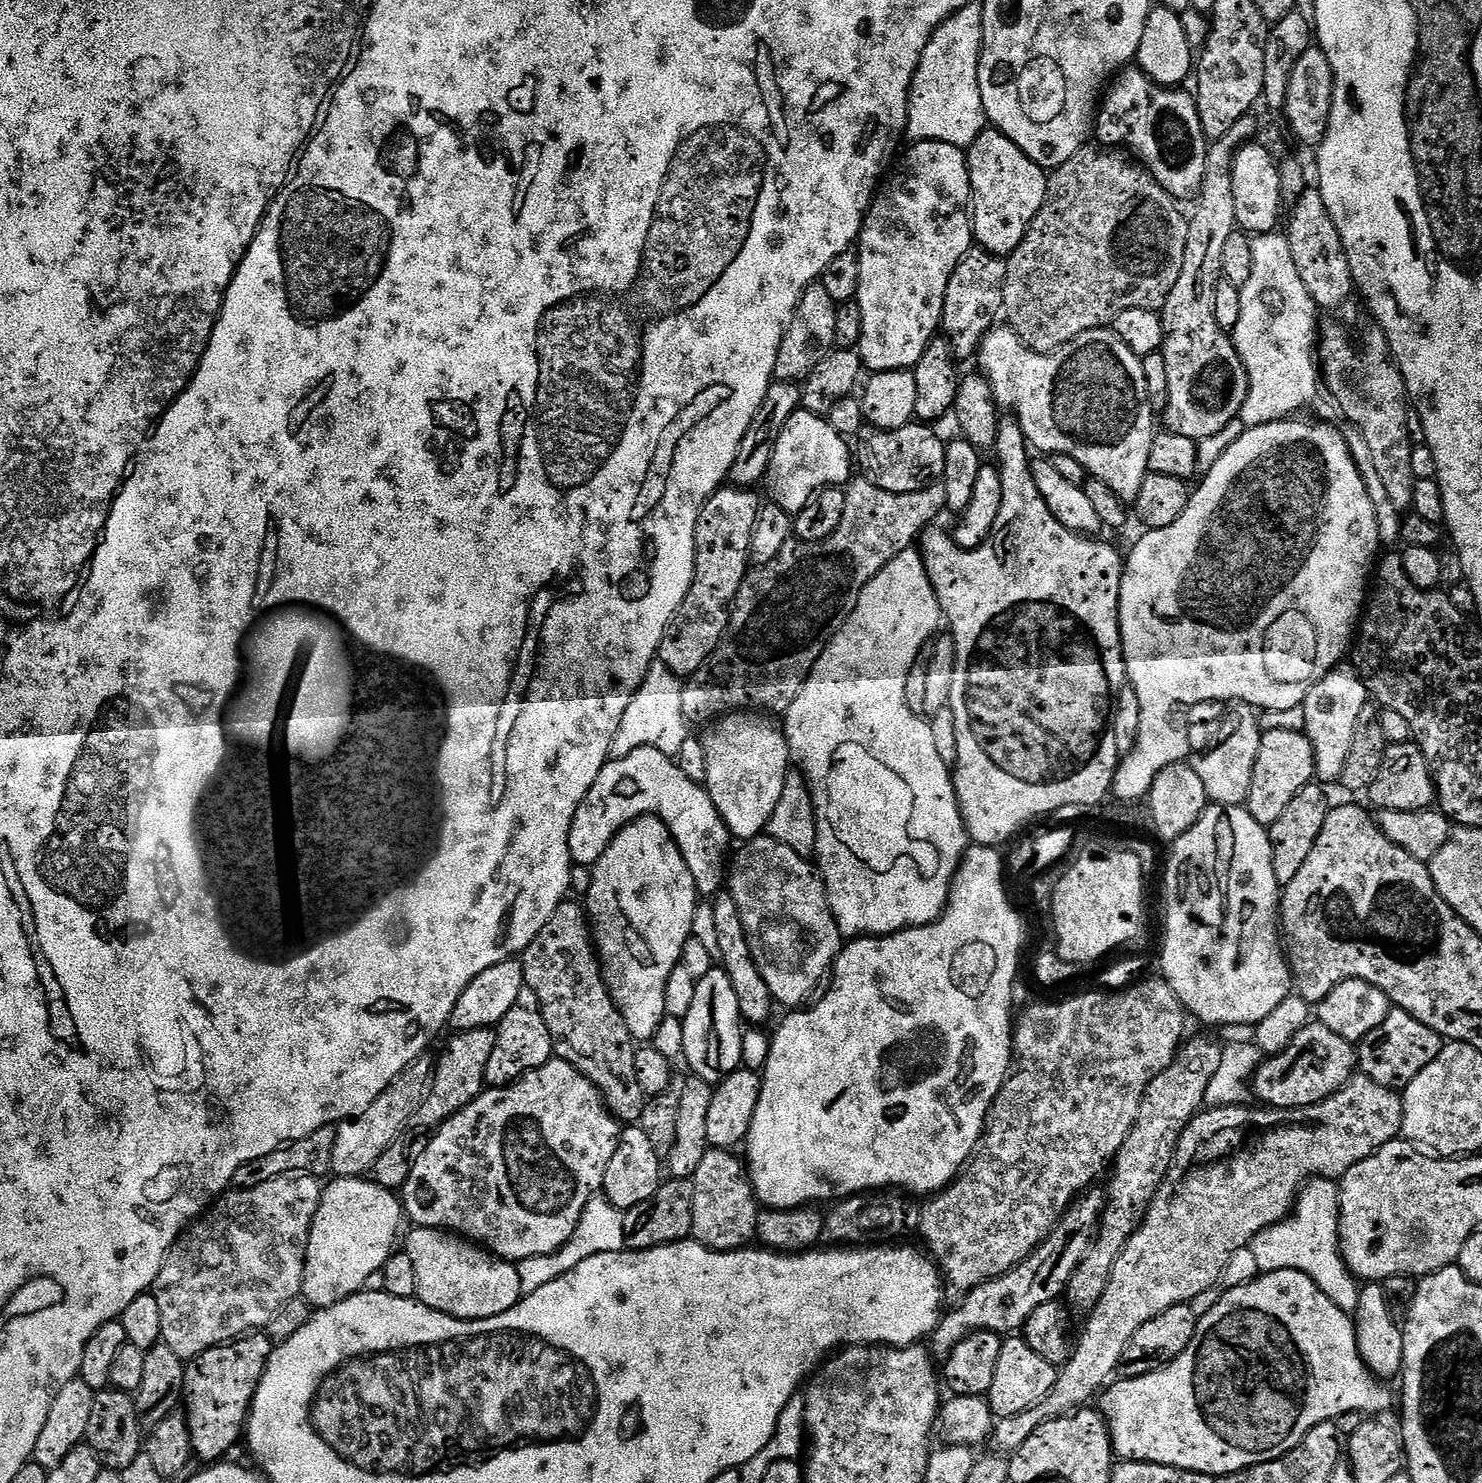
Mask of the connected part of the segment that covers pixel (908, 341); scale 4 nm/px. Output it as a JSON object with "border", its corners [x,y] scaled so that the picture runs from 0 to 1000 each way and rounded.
{"border":[[[619,94],[615,99],[607,117],[600,118],[589,132],[579,160],[582,177],[577,201],[582,209],[582,228],[579,237],[584,249],[588,252],[617,248],[619,241],[622,241],[622,236],[625,236],[635,220],[638,193],[645,180],[657,167],[655,142],[656,126],[651,100],[632,94]]]}

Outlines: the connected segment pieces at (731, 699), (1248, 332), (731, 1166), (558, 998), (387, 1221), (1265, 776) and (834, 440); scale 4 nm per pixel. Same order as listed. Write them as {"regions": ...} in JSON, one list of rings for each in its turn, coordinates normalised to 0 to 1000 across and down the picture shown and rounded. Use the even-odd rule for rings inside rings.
{"regions":[[[[578,322],[572,327],[571,329],[571,345],[568,346],[568,352],[565,355],[565,357],[563,357],[563,360],[560,360],[560,363],[557,364],[538,364],[533,363],[530,365],[530,368],[528,368],[528,371],[525,371],[524,375],[520,376],[520,379],[511,380],[505,382],[505,386],[502,388],[501,395],[498,398],[497,405],[494,407],[494,413],[491,415],[491,424],[487,430],[487,433],[482,438],[482,441],[475,447],[470,453],[464,457],[462,461],[462,467],[460,468],[460,481],[465,489],[478,488],[491,483],[492,480],[497,479],[512,479],[516,481],[524,481],[521,480],[531,481],[532,477],[536,473],[536,471],[538,471],[538,468],[541,465],[541,463],[544,460],[544,457],[549,452],[549,449],[552,446],[553,442],[557,438],[557,436],[563,429],[565,428],[565,425],[568,425],[568,422],[574,417],[574,414],[576,414],[576,411],[579,409],[579,403],[582,401],[582,398],[587,393],[594,385],[599,381],[601,378],[606,376],[606,374],[609,374],[613,370],[616,369],[623,361],[625,357],[634,347],[638,347],[640,339],[638,339],[638,328],[636,325],[626,326],[621,332],[612,332],[611,334],[607,334],[603,332],[595,330],[592,328],[590,328],[590,325],[582,322]],[[553,391],[559,391],[559,405],[553,399],[555,398],[556,394]]],[[[863,156],[851,156],[845,159],[845,165],[843,169],[846,171],[846,183],[843,184],[843,188],[841,189],[841,193],[837,195],[837,200],[838,201],[838,214],[835,214],[835,220],[832,221],[830,226],[832,232],[834,233],[835,239],[838,241],[838,244],[841,247],[841,252],[842,253],[842,265],[841,266],[841,271],[838,274],[835,283],[839,285],[840,289],[846,287],[852,287],[856,286],[860,283],[868,283],[874,281],[879,275],[883,275],[888,269],[890,268],[891,264],[892,267],[892,252],[889,247],[889,218],[888,221],[888,212],[889,208],[887,203],[884,201],[884,196],[881,196],[881,190],[879,190],[879,187],[876,185],[876,179],[873,179],[873,171],[870,171],[870,163],[868,158],[864,158]]],[[[479,774],[468,793],[468,837],[482,844],[504,841],[510,834],[513,813],[504,794],[501,783],[491,775]]],[[[385,608],[378,610],[371,622],[363,627],[360,635],[354,639],[352,649],[354,664],[363,670],[374,714],[389,720],[405,736],[416,755],[431,756],[436,740],[428,722],[430,704],[410,670],[395,613]]],[[[227,794],[225,796],[222,801],[221,799],[216,804],[216,813],[212,819],[205,852],[204,874],[213,883],[222,882],[240,874],[248,866],[246,865],[250,860],[253,861],[256,858],[268,841],[267,822],[271,820],[271,810],[265,802],[252,798],[248,794]]],[[[858,491],[851,493],[850,502],[849,503],[849,514],[846,514],[846,525],[843,525],[843,535],[841,540],[842,548],[852,558],[858,558],[860,554],[862,554],[862,551],[868,546],[868,543],[871,541],[879,533],[879,530],[886,528],[888,523],[888,514],[887,514],[887,503],[884,503],[884,498],[879,493],[874,494],[872,491]]],[[[545,276],[536,278],[525,293],[518,323],[521,324],[520,336],[528,344],[535,347],[543,343],[543,338],[556,329],[570,328],[576,323],[576,305],[573,297],[560,285]]]]}

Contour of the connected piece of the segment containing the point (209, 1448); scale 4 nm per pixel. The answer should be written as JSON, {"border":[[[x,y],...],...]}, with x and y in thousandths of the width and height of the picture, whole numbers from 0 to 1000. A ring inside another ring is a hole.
{"border":[[[173,897],[167,901],[157,904],[155,906],[148,906],[146,909],[139,910],[130,917],[126,918],[124,924],[124,941],[123,949],[127,958],[128,972],[132,984],[140,984],[138,986],[148,986],[159,973],[163,973],[166,966],[167,953],[170,949],[170,943],[178,929],[181,916],[184,914],[184,906],[177,898]]]}

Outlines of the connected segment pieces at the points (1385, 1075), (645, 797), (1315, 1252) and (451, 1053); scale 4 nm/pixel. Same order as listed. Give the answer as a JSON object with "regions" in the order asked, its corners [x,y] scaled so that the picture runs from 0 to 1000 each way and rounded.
{"regions":[[[[941,678],[935,684],[935,689],[933,689],[933,692],[924,695],[922,700],[917,701],[916,720],[920,725],[927,727],[930,732],[945,735],[948,731],[957,727],[957,724],[960,724],[960,722],[962,722],[962,719],[965,719],[965,716],[970,713],[974,705],[975,702],[970,696],[965,695],[965,692],[949,684],[949,681]]],[[[431,504],[428,508],[422,508],[422,511],[411,512],[404,522],[401,530],[395,535],[393,543],[387,549],[387,554],[385,557],[385,576],[387,583],[399,584],[406,579],[408,574],[412,570],[413,566],[425,554],[434,550],[443,550],[451,558],[456,570],[459,571],[460,579],[463,579],[463,584],[466,584],[466,589],[468,589],[470,601],[473,605],[480,606],[490,596],[490,581],[492,579],[491,566],[493,562],[490,554],[484,549],[482,541],[479,538],[475,529],[469,529],[463,522],[460,522],[458,514],[454,510],[447,508],[447,506]]],[[[886,794],[877,802],[871,820],[850,831],[843,840],[850,859],[872,855],[881,859],[903,881],[914,885],[918,866],[907,852],[904,845],[904,805],[901,796]]],[[[331,693],[308,696],[302,701],[300,710],[293,715],[291,731],[289,734],[289,740],[282,746],[281,752],[278,753],[277,760],[283,763],[291,765],[301,757],[306,751],[309,751],[314,746],[317,746],[327,736],[327,725],[328,716],[331,716],[331,711],[333,711],[334,695]]]]}

